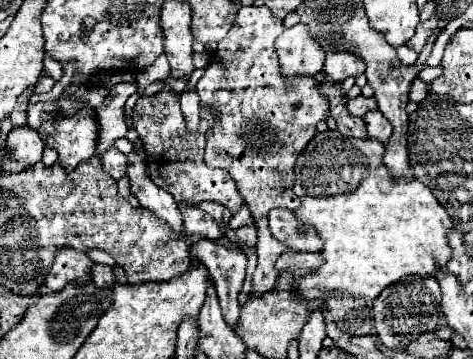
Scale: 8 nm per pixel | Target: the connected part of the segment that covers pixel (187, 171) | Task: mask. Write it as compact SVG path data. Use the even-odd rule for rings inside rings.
M164 88L158 94L142 96L136 102L134 114L132 114L132 124L134 124L134 130L138 132L138 136L142 138L146 154L152 154L146 158L148 176L160 188L170 192L176 202L184 200L190 204L198 204L204 200L216 200L216 202L224 204L230 212L234 212L234 208L238 208L238 204L242 204L244 200L242 200L242 194L236 190L232 176L226 170L208 168L202 160L204 146L206 146L206 134L214 126L214 120L210 116L212 110L214 108L200 108L200 116L202 116L200 128L196 132L190 132L184 124L178 92Z

